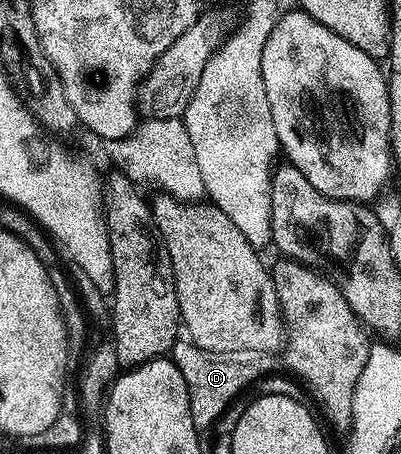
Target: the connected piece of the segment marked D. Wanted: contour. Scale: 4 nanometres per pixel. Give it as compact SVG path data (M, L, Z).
M178 341L173 345L171 358L179 373L183 373L183 381L187 381L187 393L191 401L191 421L195 421L198 429L212 428L256 379L257 382L264 380L266 375L274 374L275 371L274 352L259 349L215 353L207 349L199 349L192 341Z

